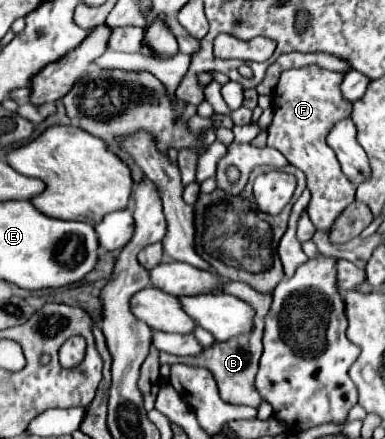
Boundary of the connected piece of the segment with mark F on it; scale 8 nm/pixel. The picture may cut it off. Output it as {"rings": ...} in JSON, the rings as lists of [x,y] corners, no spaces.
{"rings":[[[306,65],[298,69],[286,69],[272,95],[274,119],[268,127],[268,145],[278,149],[290,165],[300,169],[308,179],[308,189],[312,193],[308,203],[310,221],[318,229],[330,229],[338,213],[354,201],[354,187],[342,175],[334,149],[326,143],[326,137],[334,123],[348,119],[352,113],[352,103],[344,99],[340,83],[344,73],[324,69],[320,65]]]}

